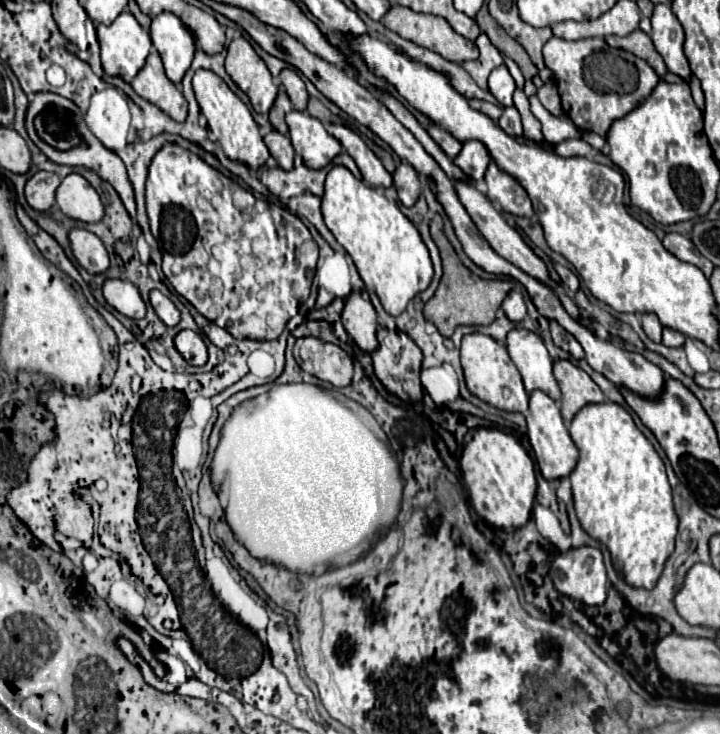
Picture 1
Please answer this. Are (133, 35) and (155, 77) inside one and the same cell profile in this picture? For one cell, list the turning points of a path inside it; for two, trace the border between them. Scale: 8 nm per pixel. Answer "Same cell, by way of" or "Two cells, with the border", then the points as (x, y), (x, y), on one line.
Two cells, with the border (130, 84), (138, 74), (138, 71), (146, 64), (146, 59), (153, 48)

